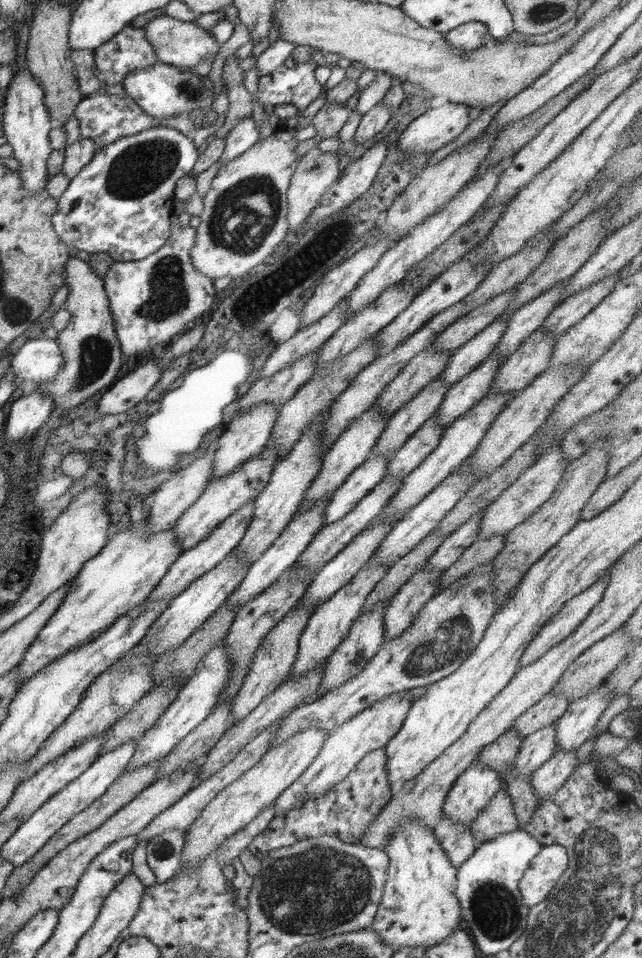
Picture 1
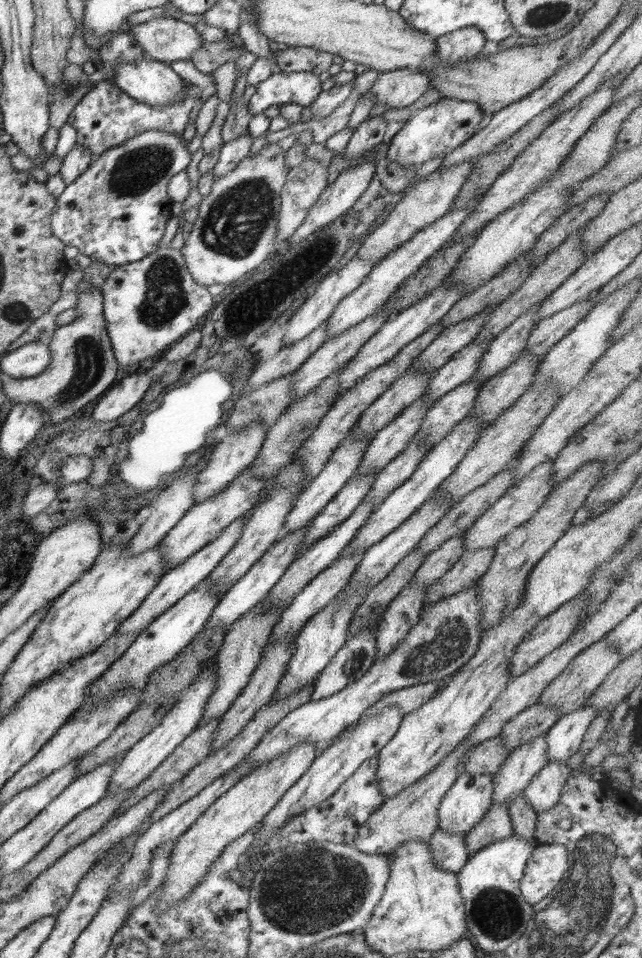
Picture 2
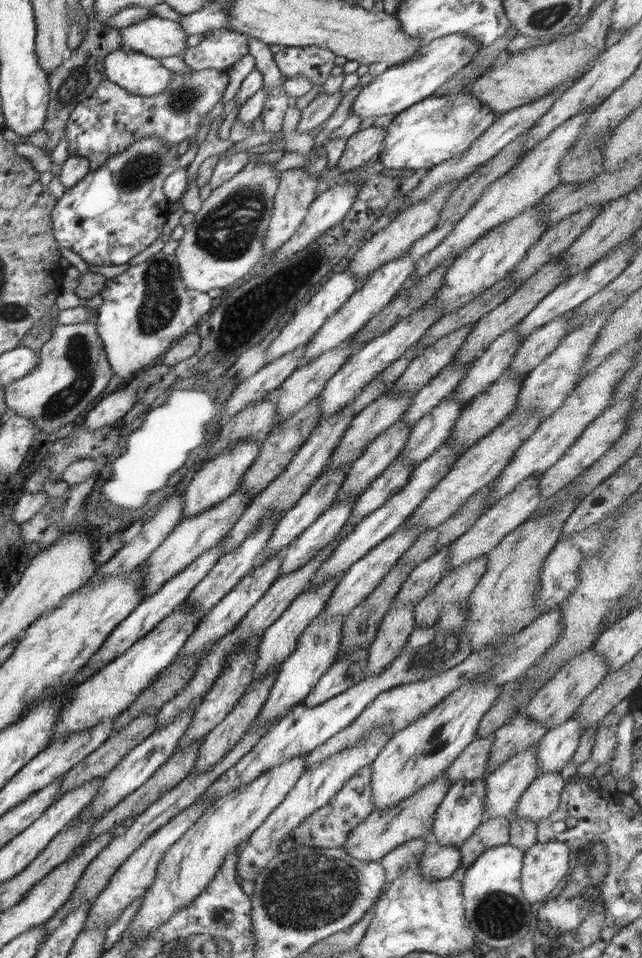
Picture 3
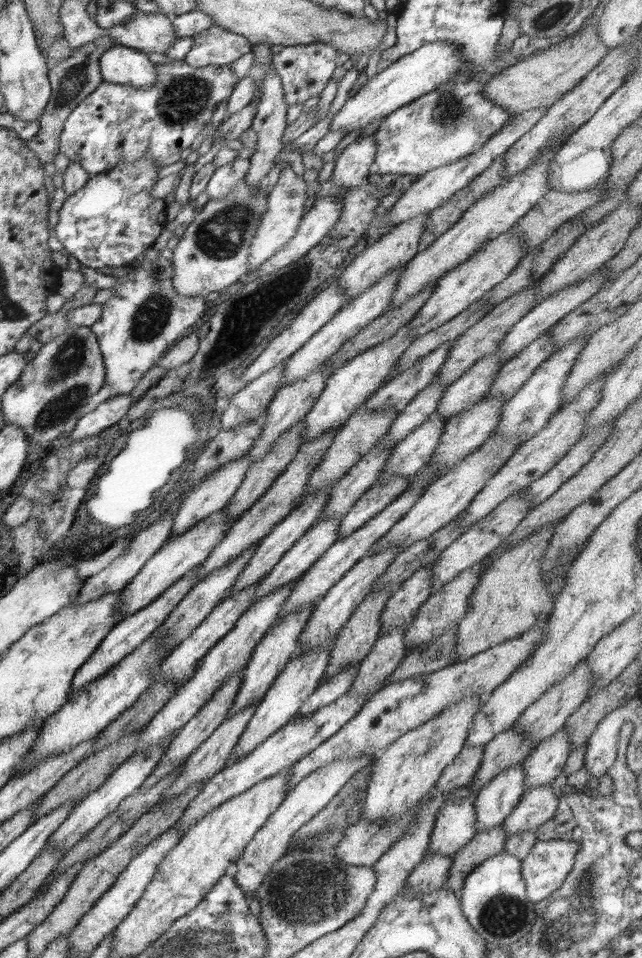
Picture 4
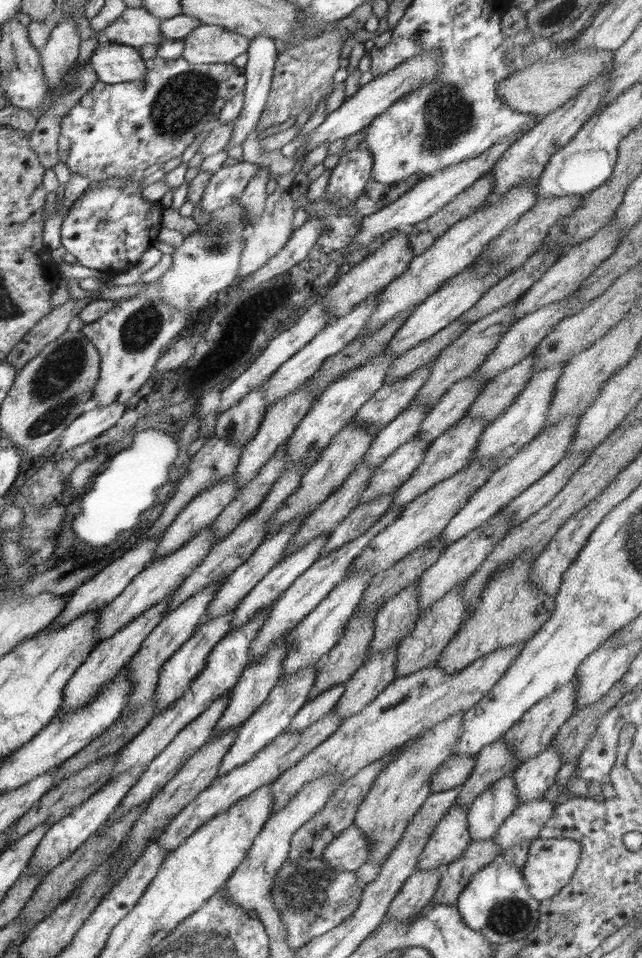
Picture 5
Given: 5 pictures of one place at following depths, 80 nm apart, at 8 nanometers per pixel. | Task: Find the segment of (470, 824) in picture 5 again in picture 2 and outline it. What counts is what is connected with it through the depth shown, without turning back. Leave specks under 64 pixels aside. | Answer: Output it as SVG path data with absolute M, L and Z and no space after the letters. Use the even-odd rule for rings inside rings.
M543 732L512 750L501 767L492 774L493 804L510 804L547 764L547 732Z

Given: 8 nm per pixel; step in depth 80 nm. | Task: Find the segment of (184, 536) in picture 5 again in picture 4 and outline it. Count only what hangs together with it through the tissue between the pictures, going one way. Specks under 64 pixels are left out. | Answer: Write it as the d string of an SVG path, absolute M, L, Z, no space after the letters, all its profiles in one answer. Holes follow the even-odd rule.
M245 454L242 458L237 458L220 468L215 472L211 472L209 476L205 476L199 480L190 492L182 499L179 510L174 516L174 526L172 526L172 537L178 537L178 534L186 532L186 530L194 527L198 522L208 519L210 515L218 513L225 508L230 499L236 494L240 483L243 481L244 475L247 474L248 467L252 464L249 456Z

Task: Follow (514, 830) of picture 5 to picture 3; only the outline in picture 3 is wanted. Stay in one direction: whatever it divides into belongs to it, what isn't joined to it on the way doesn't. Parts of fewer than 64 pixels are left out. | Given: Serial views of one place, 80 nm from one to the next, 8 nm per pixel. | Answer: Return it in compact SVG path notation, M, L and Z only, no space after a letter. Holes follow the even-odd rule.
M559 770L537 776L522 794L518 807L512 815L515 814L521 820L533 820L536 823L539 820L548 819L548 816L558 809L561 792L566 786L560 773Z

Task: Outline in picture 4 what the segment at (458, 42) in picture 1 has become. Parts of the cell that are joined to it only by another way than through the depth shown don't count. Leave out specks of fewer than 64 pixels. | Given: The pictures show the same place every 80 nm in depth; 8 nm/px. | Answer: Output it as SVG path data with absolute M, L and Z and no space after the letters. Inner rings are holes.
M435 41L424 44L415 52L399 58L380 74L368 79L364 87L360 88L359 93L348 96L344 107L334 114L329 130L341 130L347 135L354 130L364 129L368 124L389 116L392 112L398 111L398 108L418 100L419 96L434 92L440 84L445 84L454 76L462 63L460 48L454 43Z

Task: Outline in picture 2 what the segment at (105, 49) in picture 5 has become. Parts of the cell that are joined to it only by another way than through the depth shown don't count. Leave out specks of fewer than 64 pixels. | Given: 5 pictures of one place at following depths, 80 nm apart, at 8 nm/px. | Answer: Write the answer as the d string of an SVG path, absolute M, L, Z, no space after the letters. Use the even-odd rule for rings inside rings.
M150 58L118 64L113 79L124 93L150 108L180 104L190 84L178 76L169 64Z

